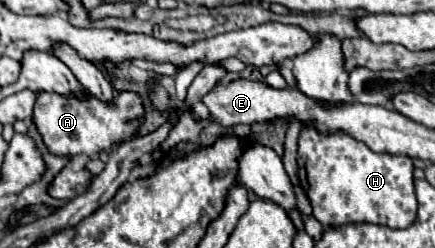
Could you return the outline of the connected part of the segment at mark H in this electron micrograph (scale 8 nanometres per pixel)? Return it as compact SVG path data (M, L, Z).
M305 126L299 134L297 164L301 186L313 206L313 216L325 230L355 222L407 228L415 220L415 178L409 156L377 154L341 130L323 134L313 126Z

